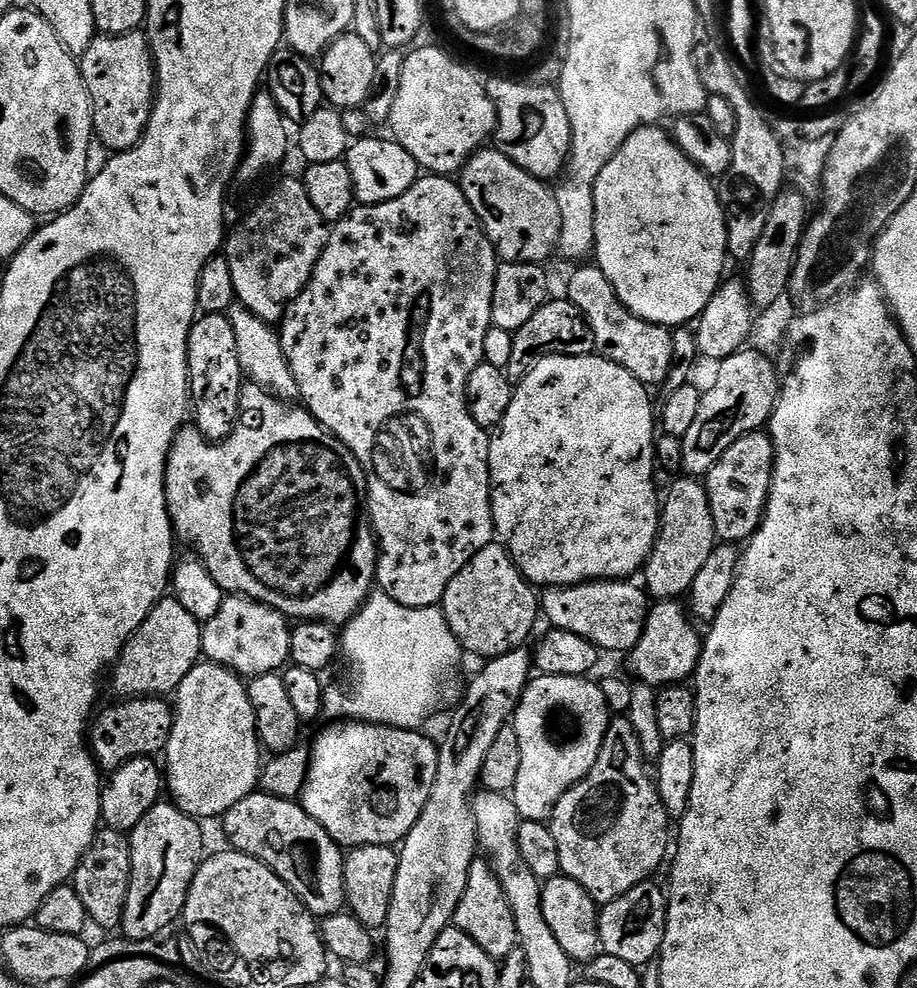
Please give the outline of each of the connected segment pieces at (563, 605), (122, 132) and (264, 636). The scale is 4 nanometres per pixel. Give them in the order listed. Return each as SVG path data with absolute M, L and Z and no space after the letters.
M589 580L570 588L550 588L542 596L542 616L553 629L588 639L601 653L632 651L644 633L650 597L639 583L622 580Z
M143 31L121 36L97 35L79 57L80 73L92 99L92 127L97 141L119 154L135 148L144 138L156 98L156 65Z
M246 594L225 595L222 610L203 625L203 655L213 664L220 664L241 678L280 672L291 661L293 625L272 606L250 599Z

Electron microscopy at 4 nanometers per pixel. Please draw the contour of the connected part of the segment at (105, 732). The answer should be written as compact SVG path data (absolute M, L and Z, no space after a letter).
M128 698L116 703L120 704L110 705L104 713L101 711L90 728L92 755L95 756L97 765L108 774L121 768L128 760L139 756L152 758L163 753L172 733L174 712L167 699Z

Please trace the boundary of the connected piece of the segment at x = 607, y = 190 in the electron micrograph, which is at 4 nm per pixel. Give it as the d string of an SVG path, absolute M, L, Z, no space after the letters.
M645 126L634 130L598 174L594 186L594 264L606 274L620 301L635 316L675 330L699 320L706 306L710 306L725 279L724 263L729 263L730 257L728 227L717 185L662 129Z

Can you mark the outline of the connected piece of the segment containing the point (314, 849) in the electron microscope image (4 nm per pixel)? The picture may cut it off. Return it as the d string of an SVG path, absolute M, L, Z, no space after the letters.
M263 790L242 798L222 817L224 836L235 851L261 860L274 870L296 897L317 918L335 916L346 908L344 894L344 857L339 844L326 834L326 830L310 814L303 803L295 799L284 800Z

